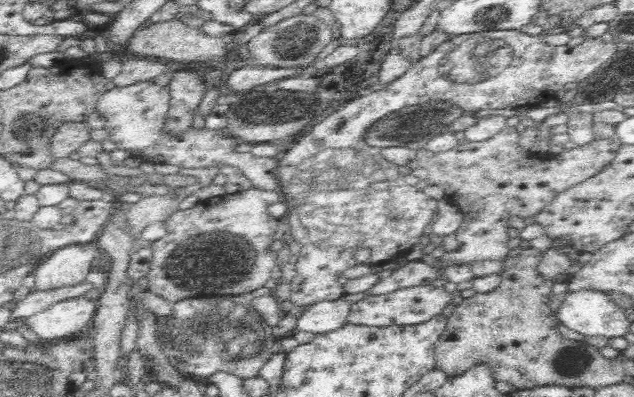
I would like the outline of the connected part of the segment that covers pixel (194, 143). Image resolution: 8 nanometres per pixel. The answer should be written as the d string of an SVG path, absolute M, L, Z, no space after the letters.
M144 81L123 88L115 87L108 90L98 100L95 112L100 113L106 125L104 129L110 133L109 140L116 143L118 149L124 149L133 158L146 159L155 163L168 163L180 168L198 168L210 166L216 162L227 162L241 169L250 180L251 186L262 190L278 190L275 179L277 158L253 158L249 153L240 154L235 151L234 140L228 138L224 130L197 130L178 136L159 134L169 110L168 87L161 87L157 81Z

